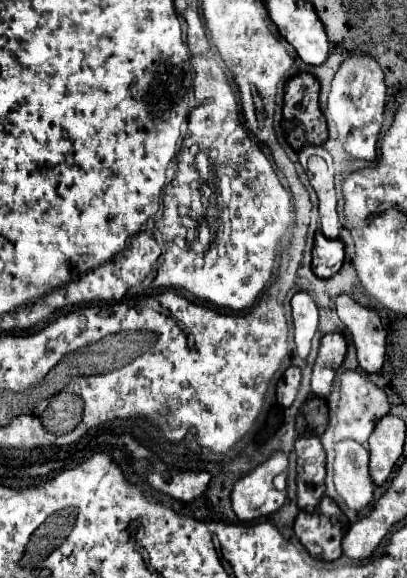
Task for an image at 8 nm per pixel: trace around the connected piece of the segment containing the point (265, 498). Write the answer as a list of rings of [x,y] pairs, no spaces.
[[[278,451],[234,485],[232,509],[242,523],[270,515],[286,503],[286,493],[276,491],[272,485],[272,479],[286,471],[288,457]]]

